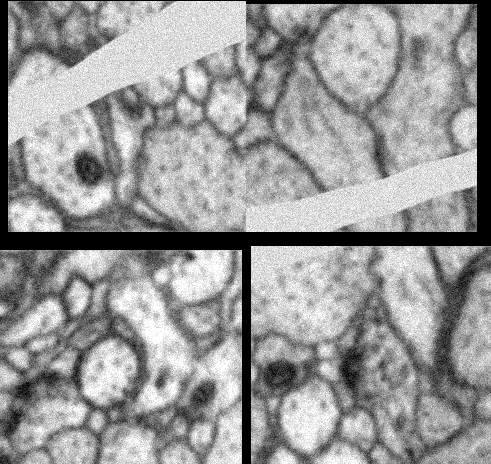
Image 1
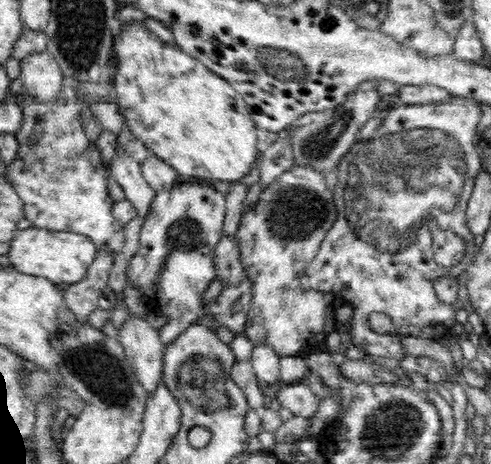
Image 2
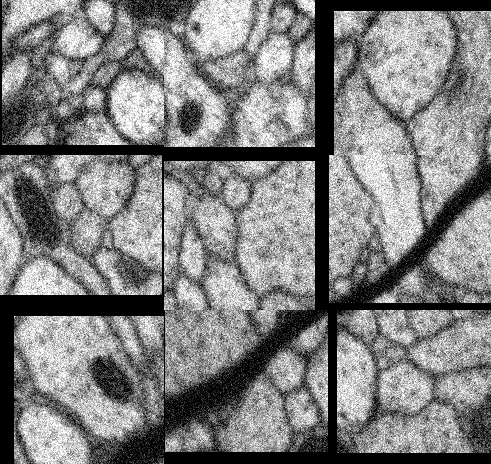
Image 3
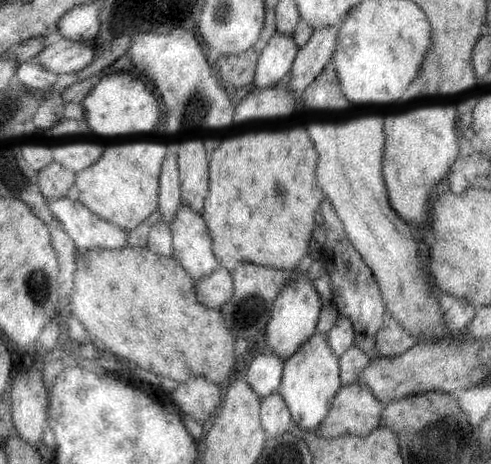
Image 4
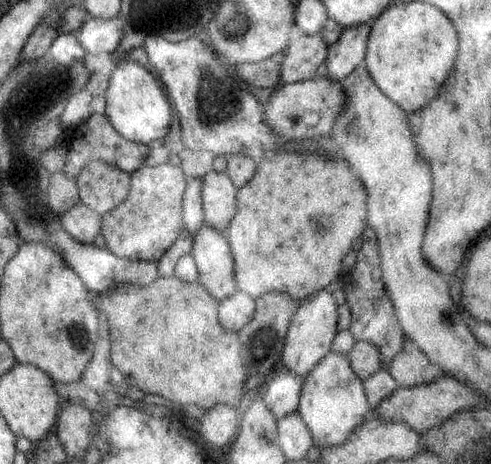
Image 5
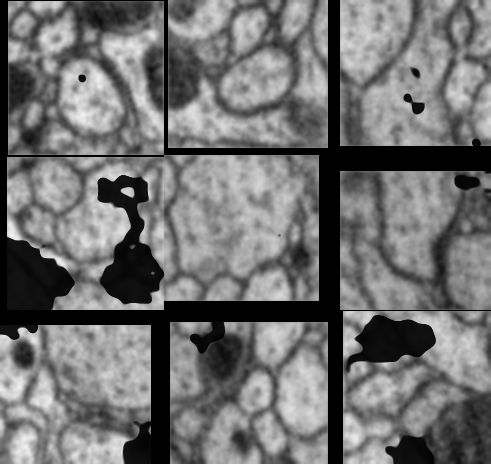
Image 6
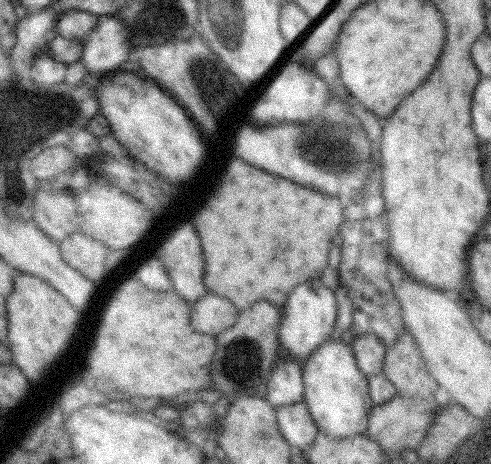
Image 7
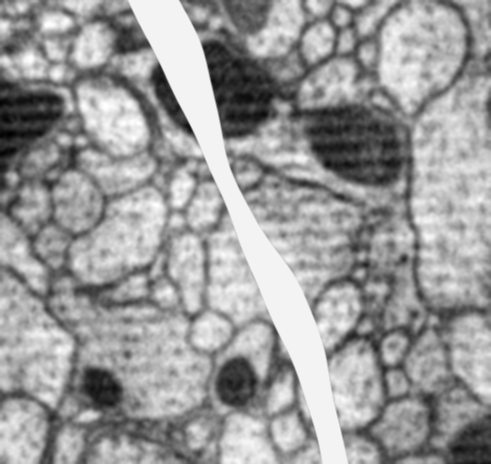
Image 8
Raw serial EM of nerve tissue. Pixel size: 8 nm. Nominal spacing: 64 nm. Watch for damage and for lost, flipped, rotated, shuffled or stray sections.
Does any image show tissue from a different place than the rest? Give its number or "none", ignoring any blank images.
2

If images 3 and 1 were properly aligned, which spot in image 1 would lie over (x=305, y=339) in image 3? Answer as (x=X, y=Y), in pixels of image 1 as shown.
(x=308, y=432)

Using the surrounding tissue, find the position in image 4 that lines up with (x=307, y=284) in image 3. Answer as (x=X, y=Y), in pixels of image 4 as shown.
(x=276, y=254)

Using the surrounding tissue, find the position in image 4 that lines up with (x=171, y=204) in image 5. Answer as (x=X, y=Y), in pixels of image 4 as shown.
(x=152, y=165)

